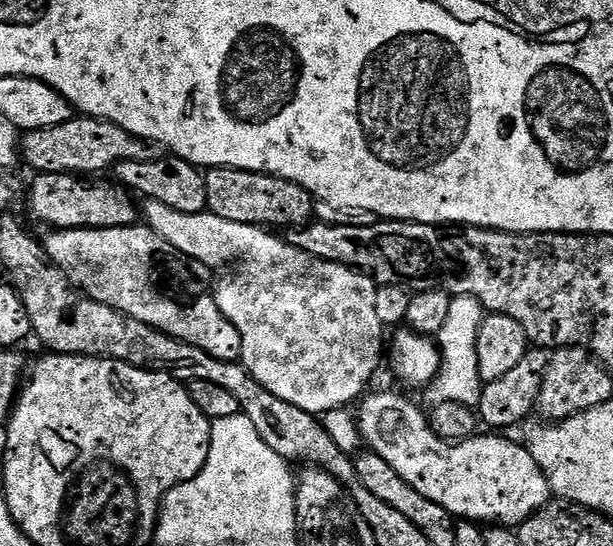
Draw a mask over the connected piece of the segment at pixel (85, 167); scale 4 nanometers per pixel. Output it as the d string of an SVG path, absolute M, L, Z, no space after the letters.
M74 117L50 129L23 132L18 143L18 155L32 173L96 177L99 171L111 172L118 163L158 161L165 158L166 152L159 143L150 143L147 139L126 133L126 129L105 119Z

